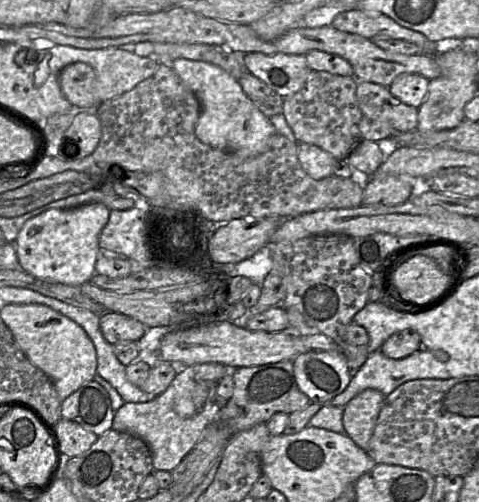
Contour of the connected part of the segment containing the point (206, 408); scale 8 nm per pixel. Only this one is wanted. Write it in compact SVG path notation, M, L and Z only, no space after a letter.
M203 363L186 367L181 373L176 374L166 391L152 401L146 403L125 402L114 414L112 429L141 438L150 448L154 470L171 472L198 443L207 426L216 419L220 409L217 401L217 387L229 369L236 368L226 367L219 363Z

